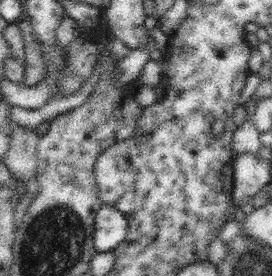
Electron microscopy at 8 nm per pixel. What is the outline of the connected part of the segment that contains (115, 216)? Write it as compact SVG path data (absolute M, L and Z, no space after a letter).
M102 203L94 220L93 243L97 252L113 251L128 232L128 220L119 208Z

